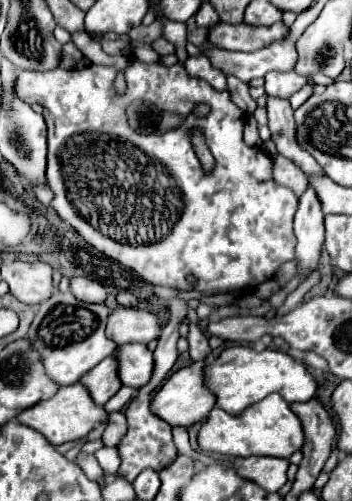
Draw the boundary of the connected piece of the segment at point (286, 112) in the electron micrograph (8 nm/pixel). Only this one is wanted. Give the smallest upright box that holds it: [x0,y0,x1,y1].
[267,95,323,175]

